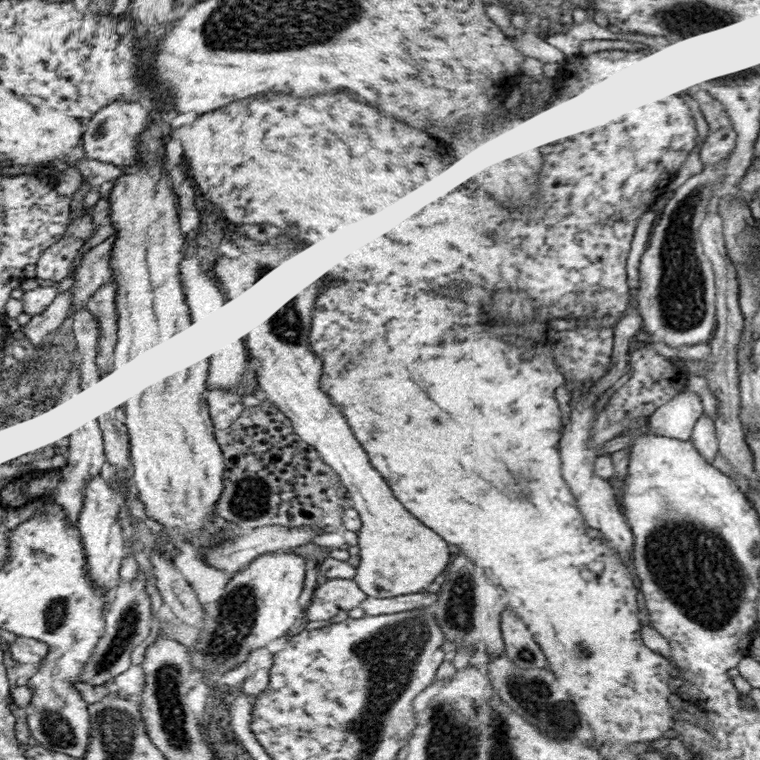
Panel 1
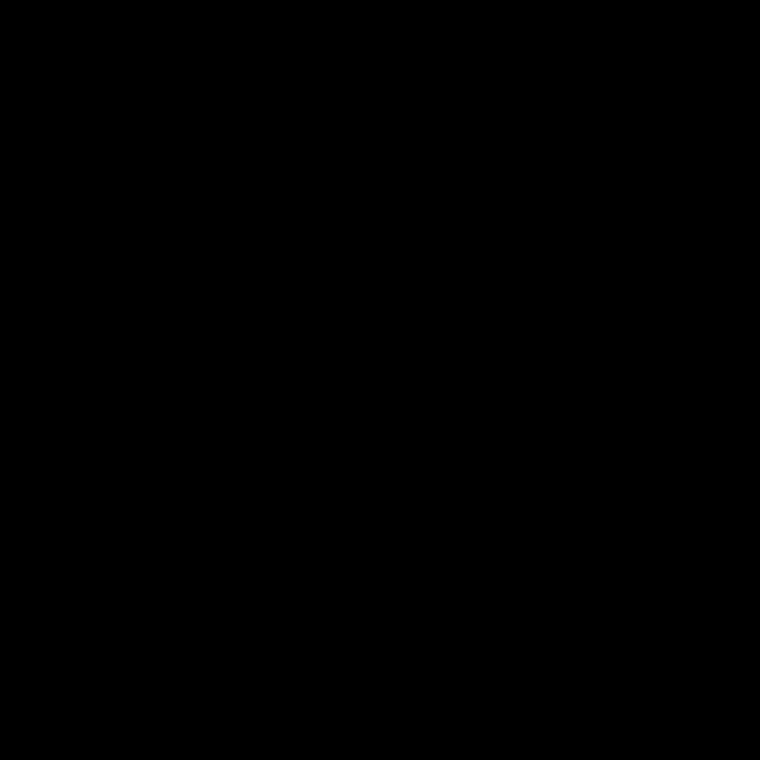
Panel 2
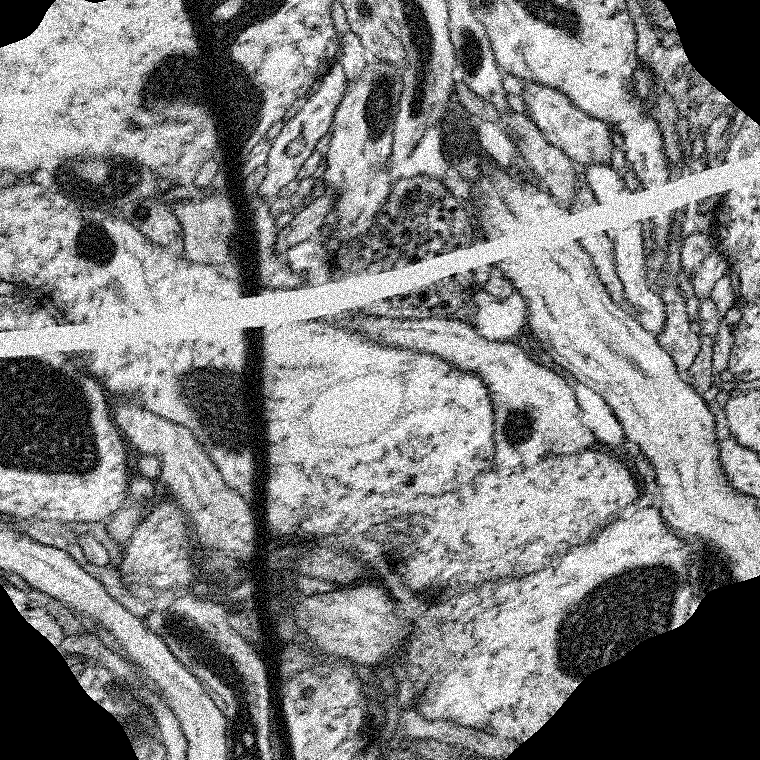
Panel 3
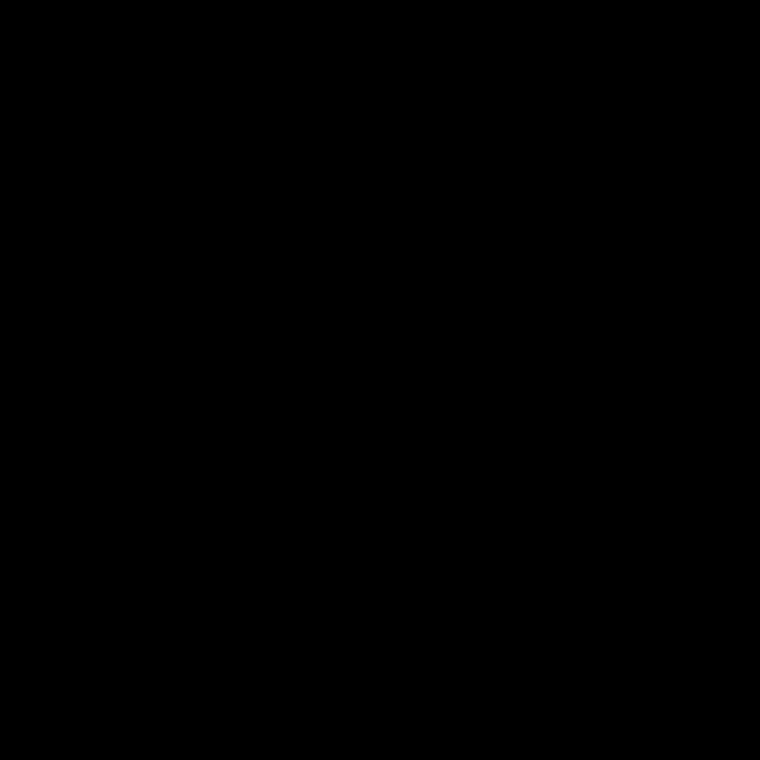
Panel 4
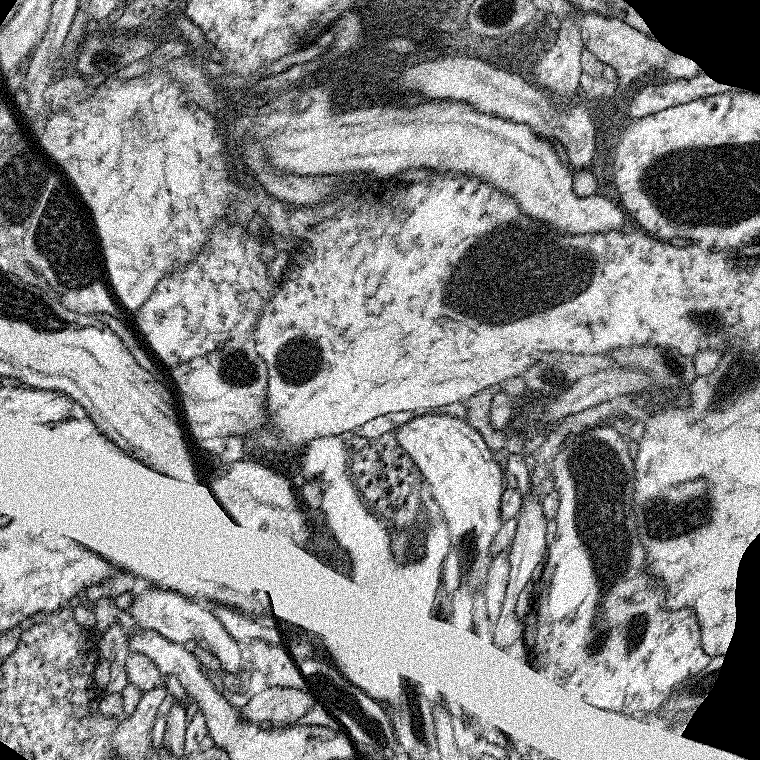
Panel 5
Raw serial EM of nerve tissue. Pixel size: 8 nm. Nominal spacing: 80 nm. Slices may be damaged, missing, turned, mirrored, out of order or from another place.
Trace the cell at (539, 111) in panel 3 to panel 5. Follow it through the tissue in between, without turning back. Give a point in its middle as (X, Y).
(283, 707)

